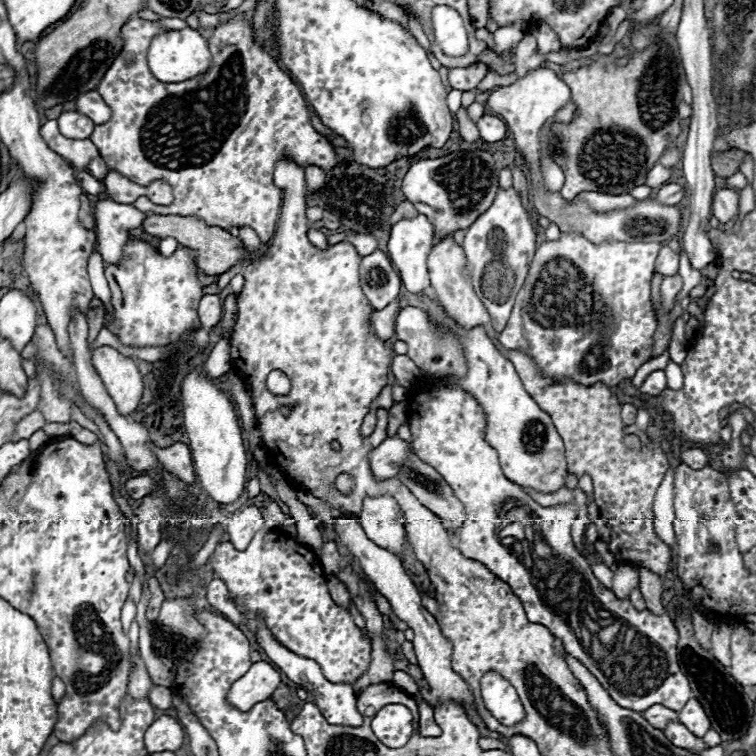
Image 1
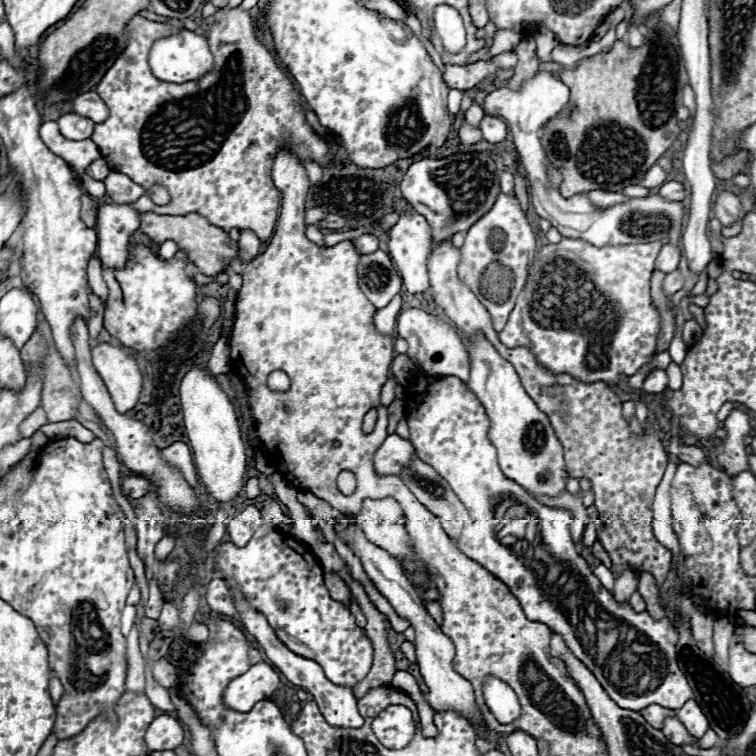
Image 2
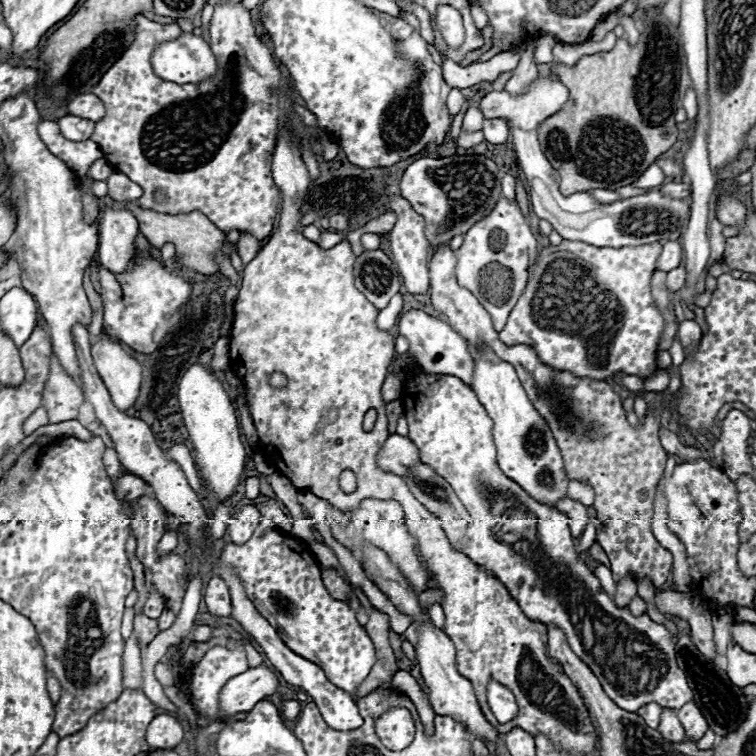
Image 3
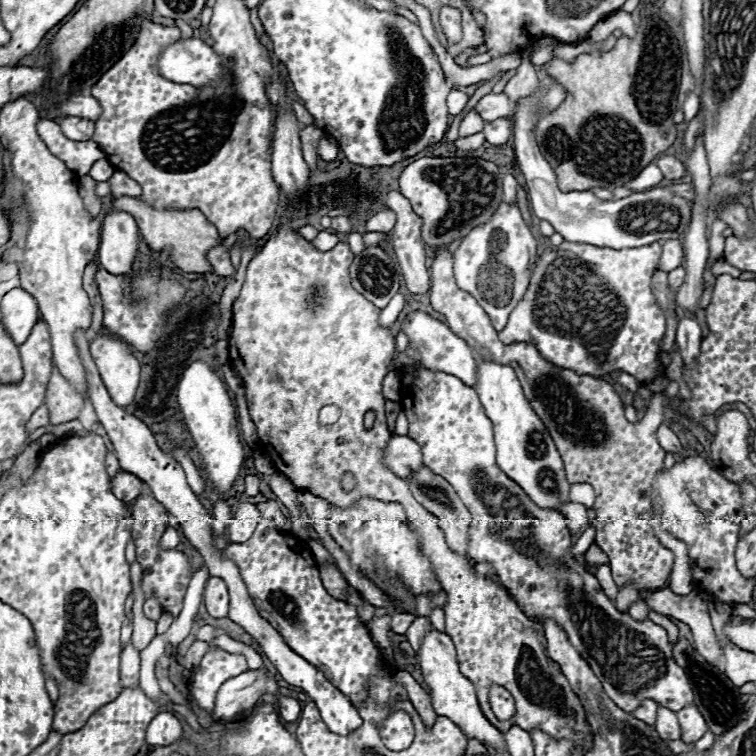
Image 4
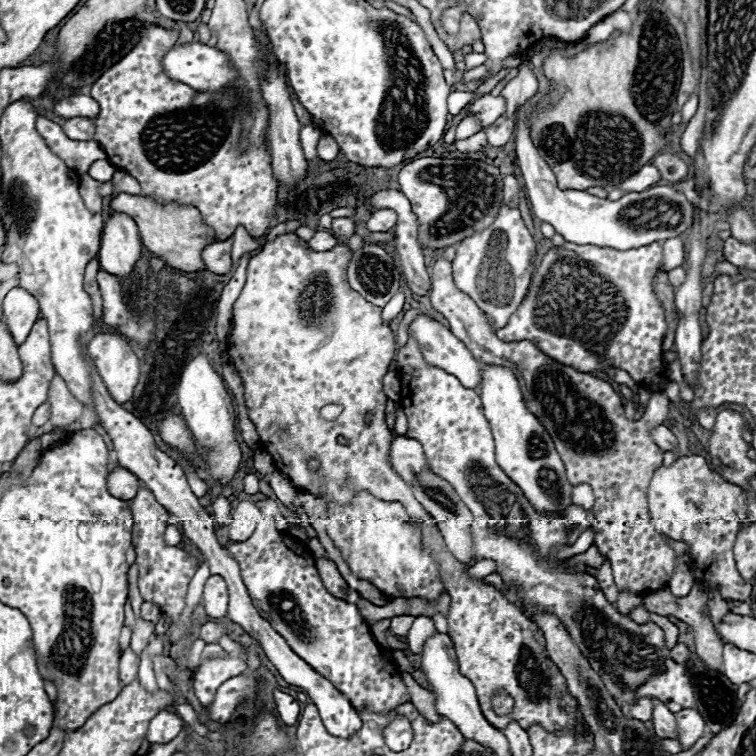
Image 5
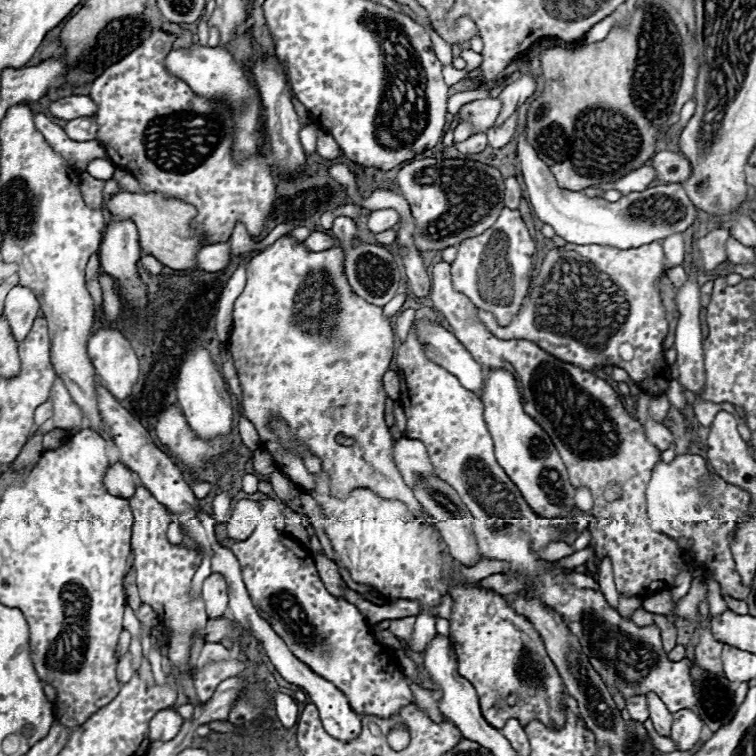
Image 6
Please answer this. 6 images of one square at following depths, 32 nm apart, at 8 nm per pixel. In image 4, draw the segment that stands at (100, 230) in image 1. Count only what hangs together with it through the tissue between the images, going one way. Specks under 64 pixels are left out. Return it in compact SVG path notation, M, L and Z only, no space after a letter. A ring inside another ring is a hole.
M122 210L104 214L98 264L112 274L126 274L138 256L138 226L136 220Z

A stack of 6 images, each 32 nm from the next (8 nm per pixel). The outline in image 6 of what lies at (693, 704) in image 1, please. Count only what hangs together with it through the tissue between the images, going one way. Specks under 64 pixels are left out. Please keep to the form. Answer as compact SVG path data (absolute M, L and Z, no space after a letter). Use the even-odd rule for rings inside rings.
M680 710L674 714L674 726L672 726L672 740L678 744L678 750L690 750L704 728L704 722L700 716L692 710Z

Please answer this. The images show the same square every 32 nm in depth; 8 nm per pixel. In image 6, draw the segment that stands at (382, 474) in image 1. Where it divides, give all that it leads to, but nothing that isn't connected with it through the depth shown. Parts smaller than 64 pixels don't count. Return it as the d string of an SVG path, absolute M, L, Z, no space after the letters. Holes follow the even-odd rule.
M406 436L396 438L392 456L394 456L396 468L400 470L408 486L416 486L416 482L420 482L420 476L424 474L434 474L432 464L428 462L424 444L420 440L410 440Z

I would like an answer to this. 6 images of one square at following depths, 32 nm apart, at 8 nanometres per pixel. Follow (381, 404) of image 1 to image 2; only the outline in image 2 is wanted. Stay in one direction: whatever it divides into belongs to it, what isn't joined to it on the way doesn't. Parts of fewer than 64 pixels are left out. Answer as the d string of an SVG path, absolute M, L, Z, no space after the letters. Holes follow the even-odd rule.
M394 378L384 384L382 394L380 394L380 404L382 404L382 406L390 406L390 404L392 404L392 400L394 400L394 388L396 388L396 386L398 386L398 382L396 382Z

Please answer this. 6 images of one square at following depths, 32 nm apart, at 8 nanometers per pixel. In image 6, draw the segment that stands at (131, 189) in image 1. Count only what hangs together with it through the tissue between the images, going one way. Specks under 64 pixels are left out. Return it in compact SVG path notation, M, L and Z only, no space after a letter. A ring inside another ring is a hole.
M116 168L116 172L114 172L114 180L118 182L118 186L120 186L124 192L140 192L140 186L138 186L136 178L132 178L132 174L128 174L126 170Z

